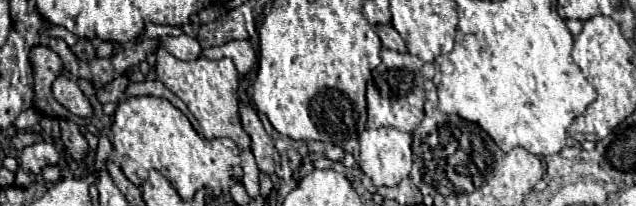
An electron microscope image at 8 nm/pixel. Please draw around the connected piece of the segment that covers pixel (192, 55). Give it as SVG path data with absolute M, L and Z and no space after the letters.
M189 35L163 37L161 39L161 47L165 47L177 59L183 59L183 61L191 61L191 59L197 59L201 55L201 45L197 43L197 39L193 39Z

